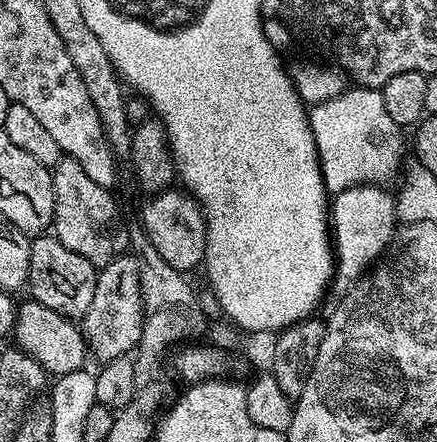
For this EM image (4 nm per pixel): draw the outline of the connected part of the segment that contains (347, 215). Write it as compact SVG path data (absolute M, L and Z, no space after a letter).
M377 184L355 185L333 194L328 205L328 225L332 230L334 275L332 285L345 291L381 258L396 232L396 201Z

